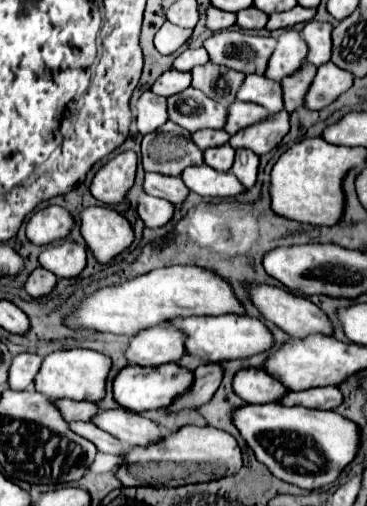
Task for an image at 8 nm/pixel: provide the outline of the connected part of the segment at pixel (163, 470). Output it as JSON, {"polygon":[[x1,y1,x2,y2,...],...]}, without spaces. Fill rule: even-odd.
{"polygon":[[185,426,179,432,167,436,163,442,147,446,147,448,131,448,123,458,127,466,137,466,137,470,121,470,119,480,125,486,185,486,197,482,219,480,225,476,233,476,243,466,243,454,237,440,219,428,197,428]]}

